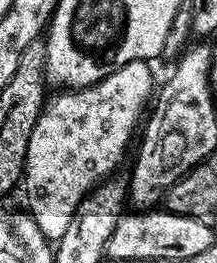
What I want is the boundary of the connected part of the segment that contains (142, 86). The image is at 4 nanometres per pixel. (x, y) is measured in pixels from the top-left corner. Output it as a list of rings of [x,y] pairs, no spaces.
[[[130,62],[125,64],[125,68],[117,68],[117,72],[105,76],[105,80],[86,86],[83,90],[56,93],[59,95],[44,105],[43,115],[33,128],[33,136],[29,136],[29,148],[21,182],[24,187],[27,185],[26,209],[48,242],[58,243],[59,238],[65,236],[66,230],[69,229],[69,220],[73,220],[73,212],[77,212],[85,195],[118,171],[115,169],[118,168],[131,137],[132,142],[136,137],[153,94],[149,67],[147,62]]]

